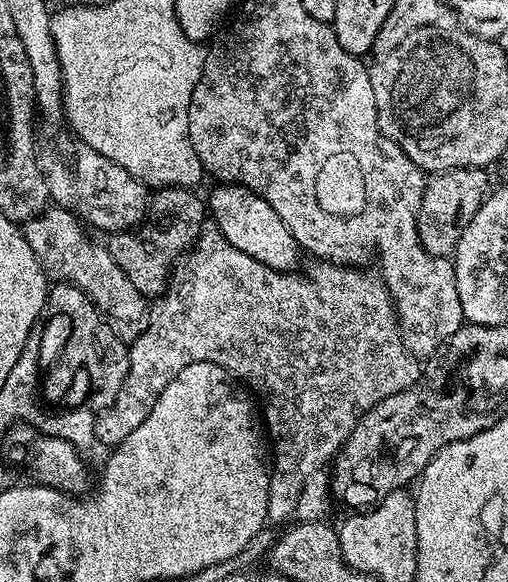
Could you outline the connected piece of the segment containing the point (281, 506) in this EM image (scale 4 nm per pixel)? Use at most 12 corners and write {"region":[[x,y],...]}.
{"region":[[202,227],[96,416],[122,443],[187,365],[271,440],[268,522],[422,369],[380,278],[276,271]]}

